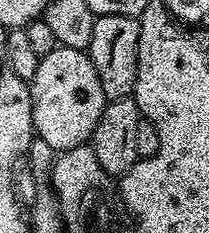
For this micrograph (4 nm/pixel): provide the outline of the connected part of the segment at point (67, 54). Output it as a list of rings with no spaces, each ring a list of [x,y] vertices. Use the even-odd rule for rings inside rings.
[[[61,45],[55,47],[52,53],[39,58],[38,68],[34,78],[29,80],[29,84],[35,136],[48,141],[54,152],[61,153],[73,147],[81,147],[93,136],[96,121],[100,121],[100,113],[106,107],[108,100],[104,89],[100,89],[100,77],[86,51],[77,51]]]

